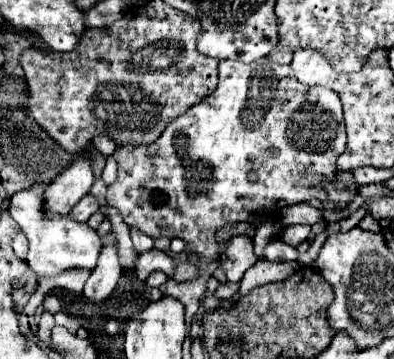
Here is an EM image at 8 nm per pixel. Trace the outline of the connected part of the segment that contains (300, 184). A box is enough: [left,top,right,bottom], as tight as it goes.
[106,57,344,261]

